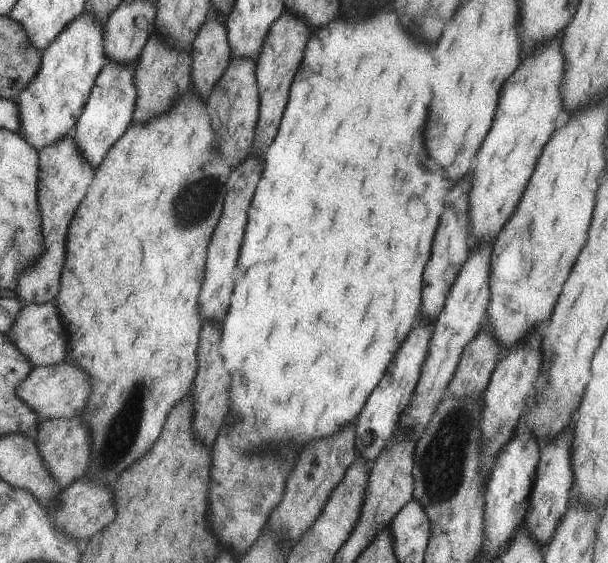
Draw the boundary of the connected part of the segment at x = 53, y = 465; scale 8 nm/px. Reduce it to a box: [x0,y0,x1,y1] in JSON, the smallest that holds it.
[32,416,90,489]

